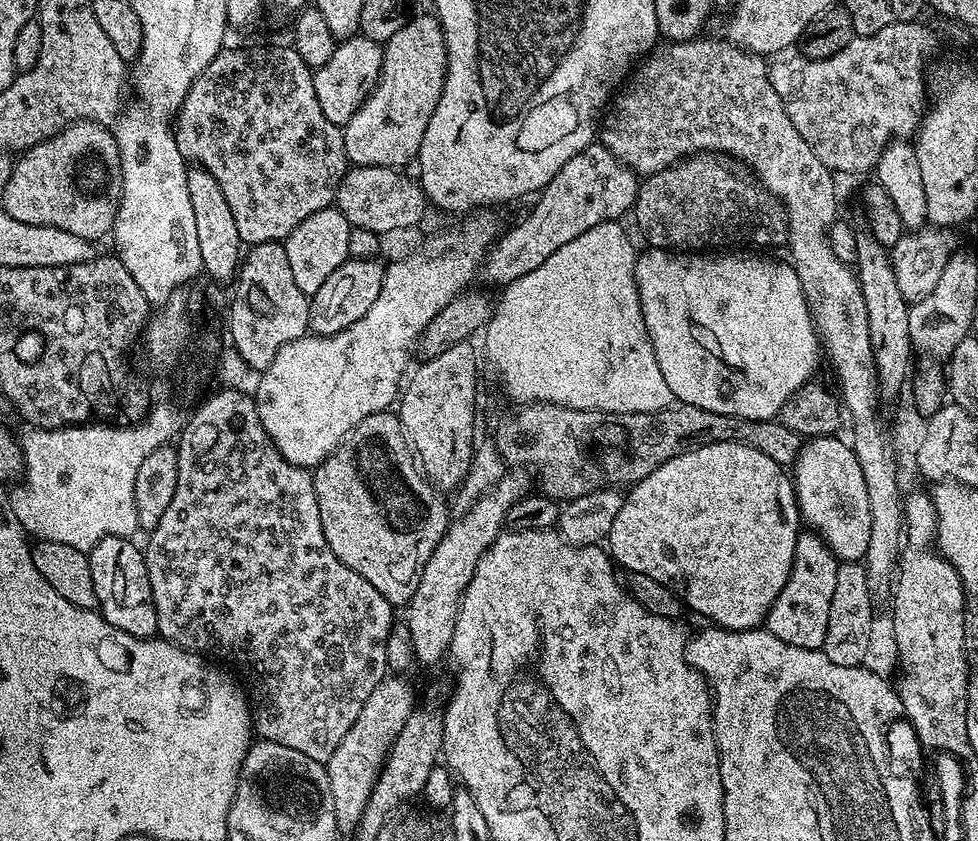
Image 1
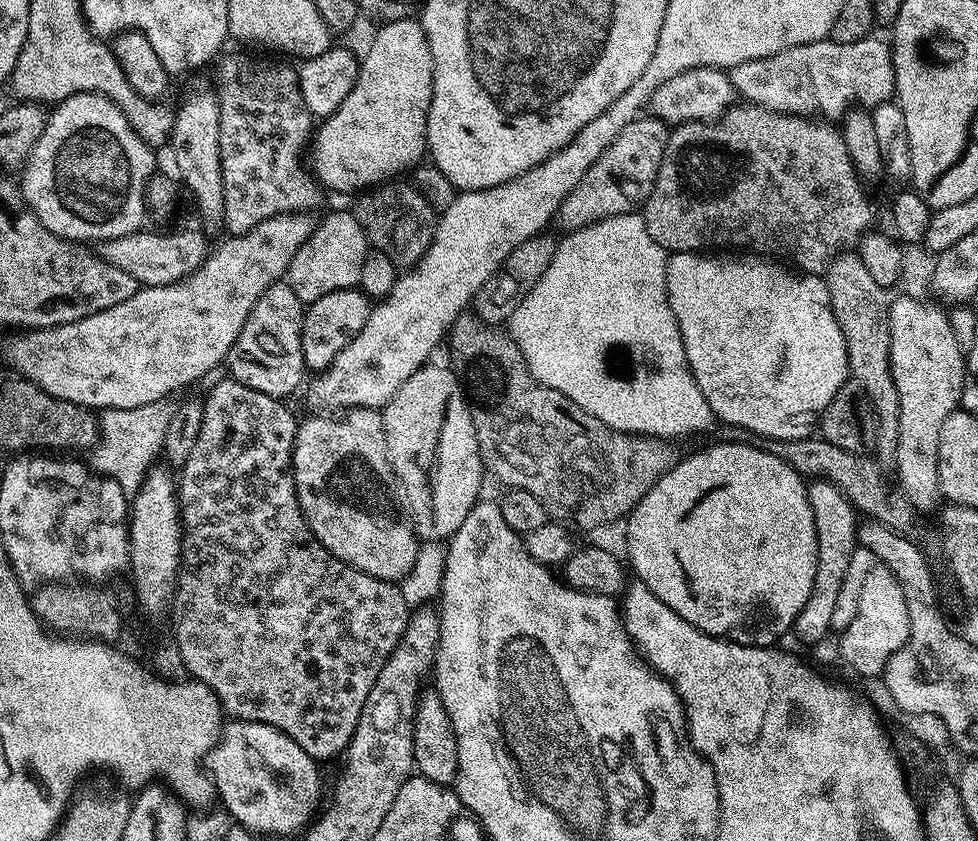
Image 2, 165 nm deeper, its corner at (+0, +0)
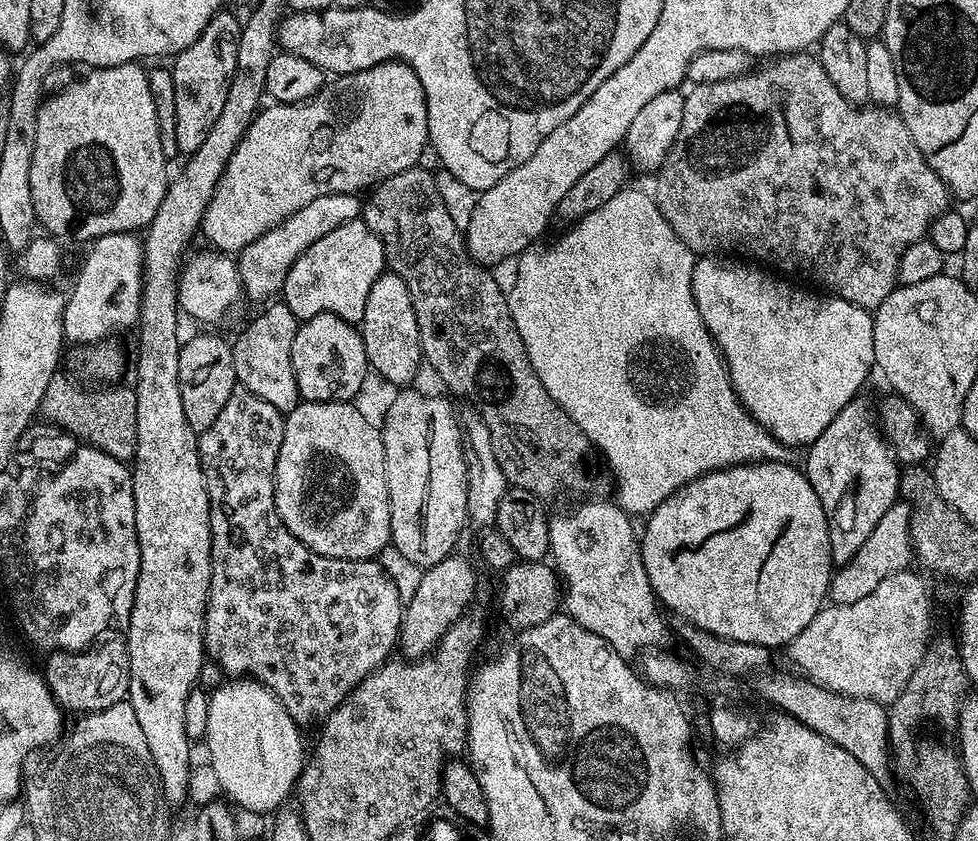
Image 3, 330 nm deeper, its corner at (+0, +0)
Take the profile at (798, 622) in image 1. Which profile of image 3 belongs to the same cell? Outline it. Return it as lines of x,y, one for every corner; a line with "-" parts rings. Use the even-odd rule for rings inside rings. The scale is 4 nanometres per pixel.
855,396
838,410
838,418
818,434
813,444
807,445
808,457
802,463
804,476
814,486
814,494
818,494
828,519
832,562
836,566
850,562
858,554
882,514
900,496
901,465
880,431
877,409
866,396

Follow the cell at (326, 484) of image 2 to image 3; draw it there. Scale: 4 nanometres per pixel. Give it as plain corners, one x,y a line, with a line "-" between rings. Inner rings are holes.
335,400
334,402
310,402
303,401
293,412
284,417
284,429
282,430
282,446
278,450
278,462
274,470
274,502
278,510
278,518
310,550
314,550
323,556
338,558
339,560
376,560
381,550
389,547
392,542
390,530
390,494
386,486
386,466
384,465
384,447
380,437
380,428
372,425
362,413
356,409
352,402

